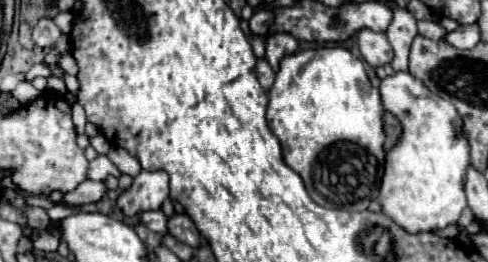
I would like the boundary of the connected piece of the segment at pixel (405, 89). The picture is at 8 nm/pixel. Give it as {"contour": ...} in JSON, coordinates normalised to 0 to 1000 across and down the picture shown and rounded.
{"contour":[[[814,271],[809,286],[789,294],[781,309],[777,355],[781,355],[785,416],[805,431],[818,454],[822,492],[826,492],[814,553],[805,569],[797,569],[789,592],[789,660],[785,660],[781,721],[777,721],[777,752],[773,752],[785,813],[797,821],[814,859],[822,859],[838,889],[908,874],[916,859],[936,851],[945,828],[945,805],[957,790],[953,676],[957,676],[957,645],[965,630],[965,615],[961,615],[965,553],[957,538],[957,515],[949,508],[945,439],[920,385],[883,355],[867,324],[867,309],[846,294],[838,271]]]}

